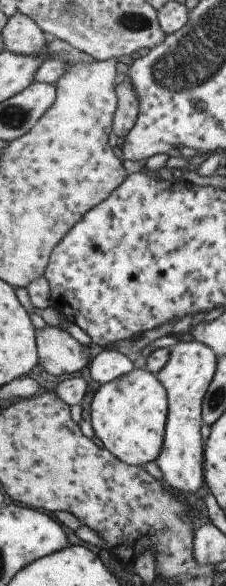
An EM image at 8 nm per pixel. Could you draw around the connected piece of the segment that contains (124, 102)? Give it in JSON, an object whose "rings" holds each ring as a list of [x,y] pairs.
{"rings":[[[130,81],[114,87],[116,91],[116,110],[111,120],[111,131],[118,138],[124,138],[134,125],[138,113],[138,100]]]}

